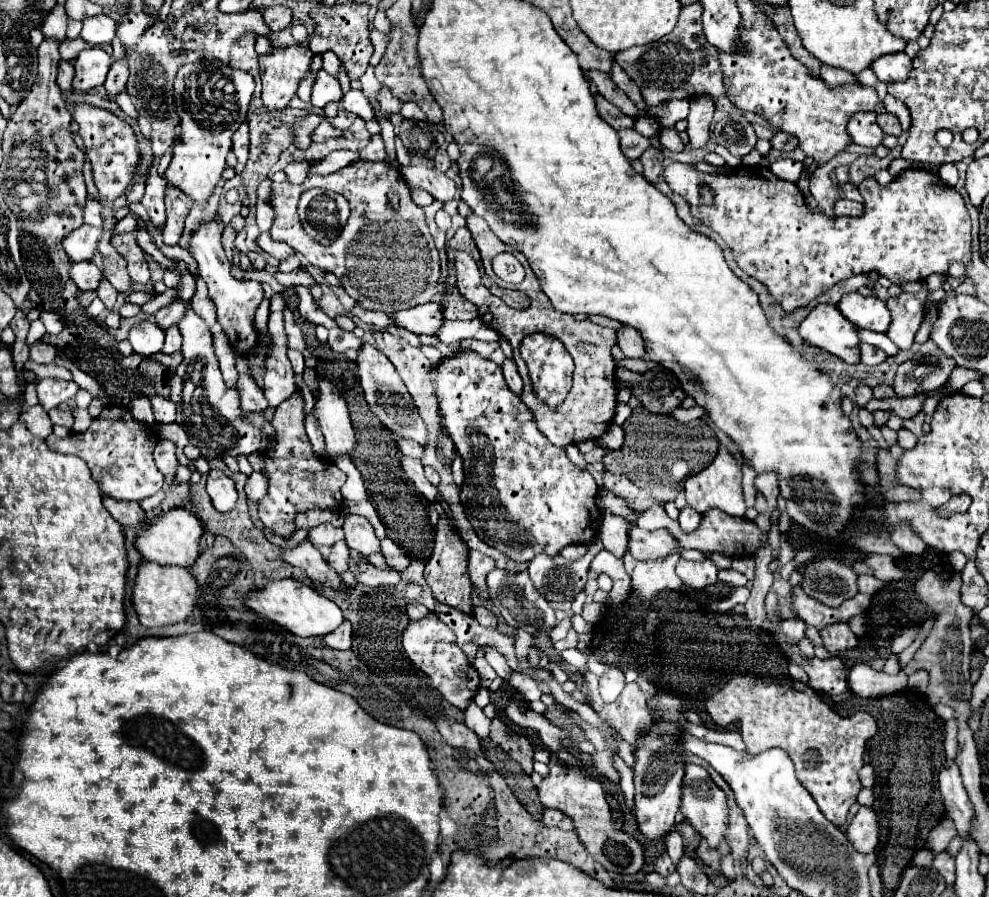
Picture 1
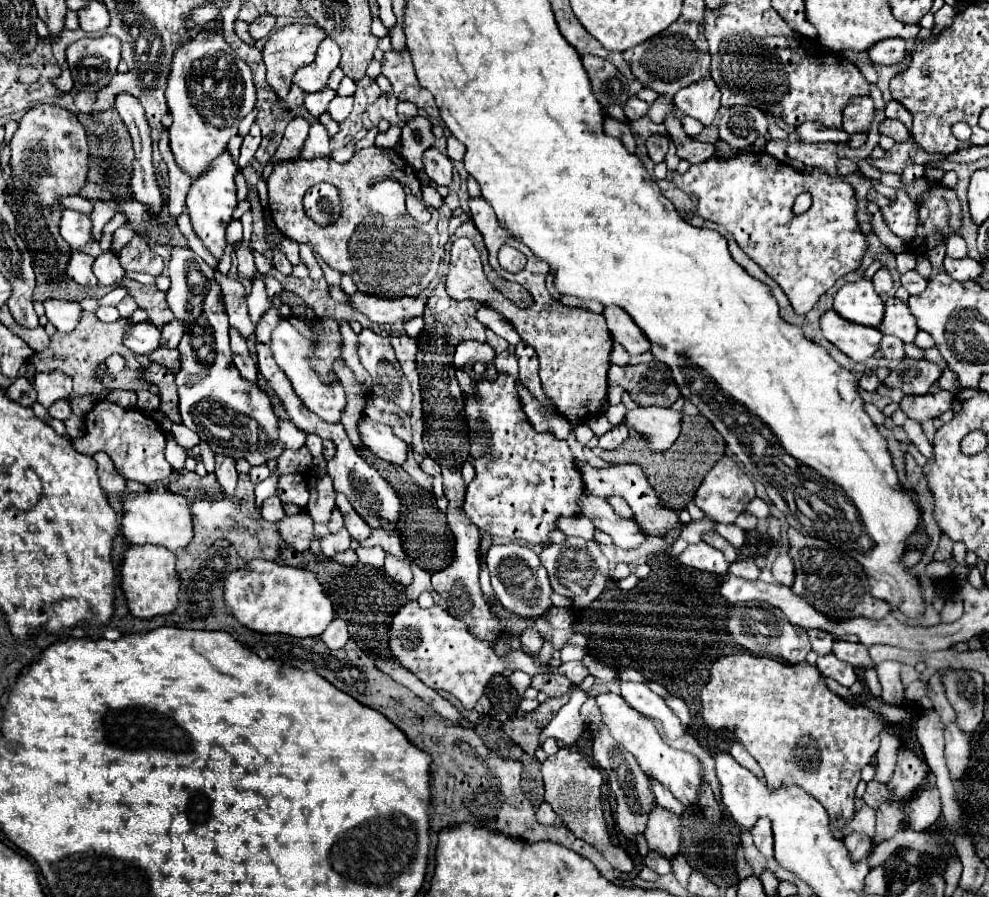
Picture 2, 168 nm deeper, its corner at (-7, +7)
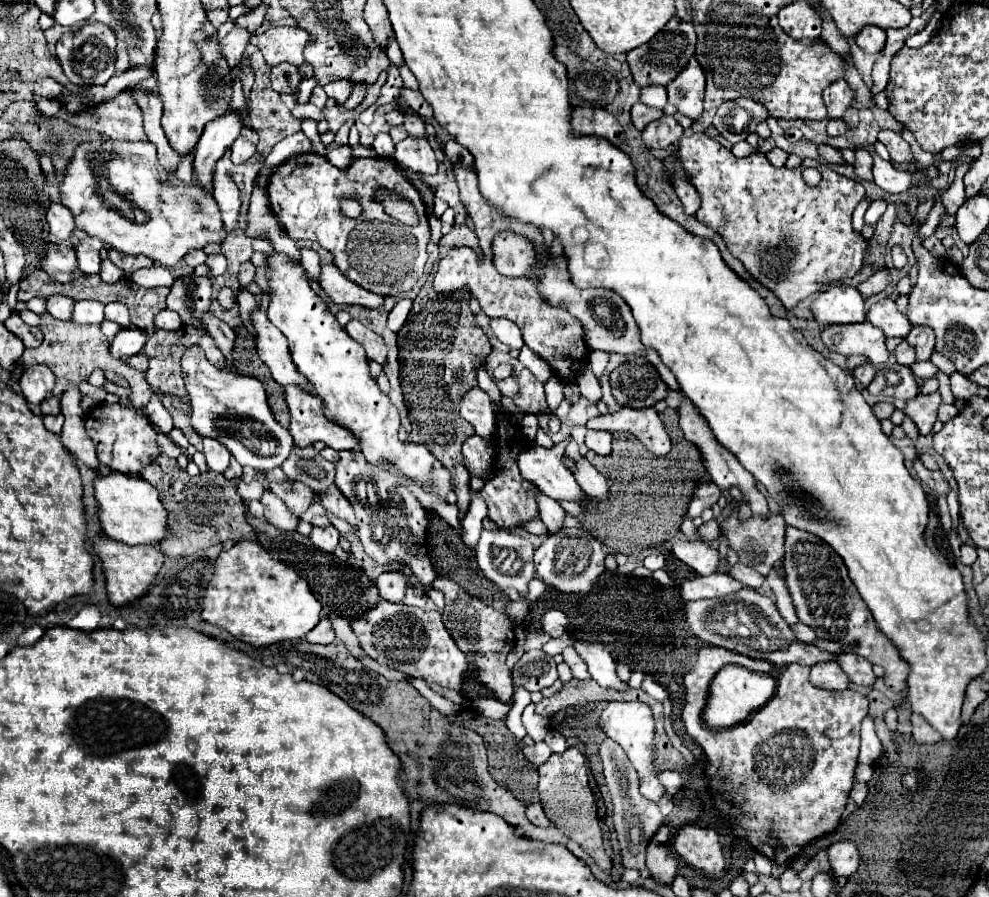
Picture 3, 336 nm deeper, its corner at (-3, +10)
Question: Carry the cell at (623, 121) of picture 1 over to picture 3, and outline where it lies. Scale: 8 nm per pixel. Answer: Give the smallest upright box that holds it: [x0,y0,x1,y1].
[632,102,662,130]

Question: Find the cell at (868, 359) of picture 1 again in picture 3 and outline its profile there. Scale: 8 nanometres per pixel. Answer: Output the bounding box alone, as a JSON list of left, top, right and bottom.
[894,340,916,366]

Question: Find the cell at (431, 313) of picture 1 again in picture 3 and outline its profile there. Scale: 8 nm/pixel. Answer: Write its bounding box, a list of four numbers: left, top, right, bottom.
[320,264,384,308]

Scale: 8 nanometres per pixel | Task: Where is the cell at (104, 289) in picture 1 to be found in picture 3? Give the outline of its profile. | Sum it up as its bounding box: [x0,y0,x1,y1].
[76,238,102,274]

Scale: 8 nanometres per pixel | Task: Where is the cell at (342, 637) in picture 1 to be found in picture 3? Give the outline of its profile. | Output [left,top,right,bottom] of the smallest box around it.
[306,618,336,644]

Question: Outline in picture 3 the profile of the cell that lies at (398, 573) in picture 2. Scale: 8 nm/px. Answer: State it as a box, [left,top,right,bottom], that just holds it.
[376,570,408,602]

